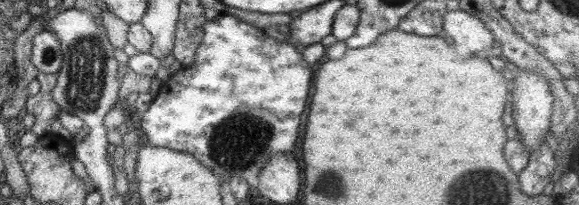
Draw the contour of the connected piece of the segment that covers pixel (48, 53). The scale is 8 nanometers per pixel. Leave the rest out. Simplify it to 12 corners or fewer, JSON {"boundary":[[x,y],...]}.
{"boundary":[[54,34],[33,36],[29,63],[39,73],[55,75],[62,53]]}

